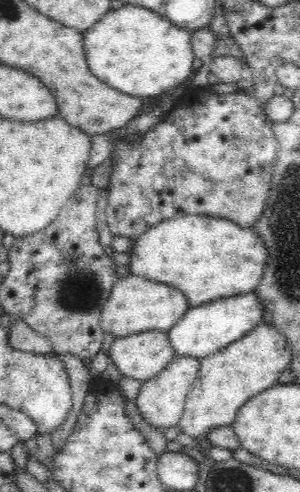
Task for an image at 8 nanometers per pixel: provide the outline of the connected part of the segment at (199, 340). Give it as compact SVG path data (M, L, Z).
M254 291L233 297L217 298L204 305L189 307L178 322L171 326L168 340L174 356L201 359L244 337L244 334L263 320L263 302Z

